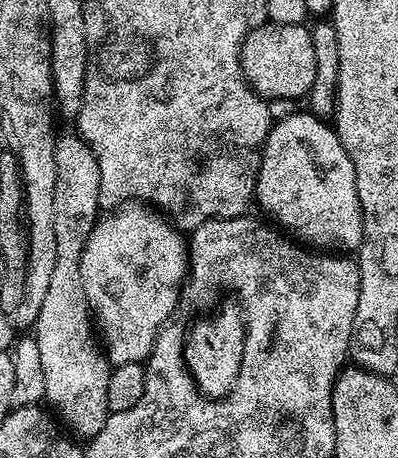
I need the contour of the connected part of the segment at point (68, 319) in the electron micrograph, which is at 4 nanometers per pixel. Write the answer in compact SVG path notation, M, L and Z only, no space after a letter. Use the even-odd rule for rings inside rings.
M61 133L54 148L54 245L58 247L58 252L54 256L54 272L50 272L46 297L42 300L42 308L38 308L36 313L34 337L38 352L42 355L42 372L46 372L44 396L47 405L53 406L51 409L58 415L59 421L80 440L90 440L95 434L102 432L102 424L106 424L110 413L106 404L106 387L110 384L112 366L94 333L94 319L88 308L86 287L82 284L80 271L80 253L101 214L100 177L94 152L79 133Z

